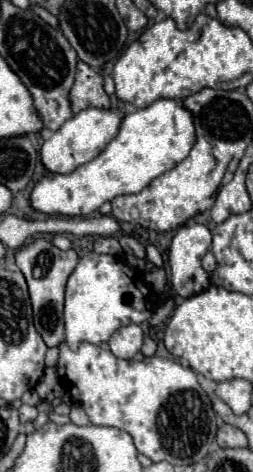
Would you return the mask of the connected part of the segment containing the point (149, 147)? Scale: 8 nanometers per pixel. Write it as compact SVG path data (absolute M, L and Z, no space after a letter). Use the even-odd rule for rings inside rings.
M158 99L152 105L126 115L122 119L120 133L96 159L66 175L46 173L30 191L30 205L44 215L86 217L118 195L140 193L152 179L178 165L190 153L192 141L192 115L174 99Z

